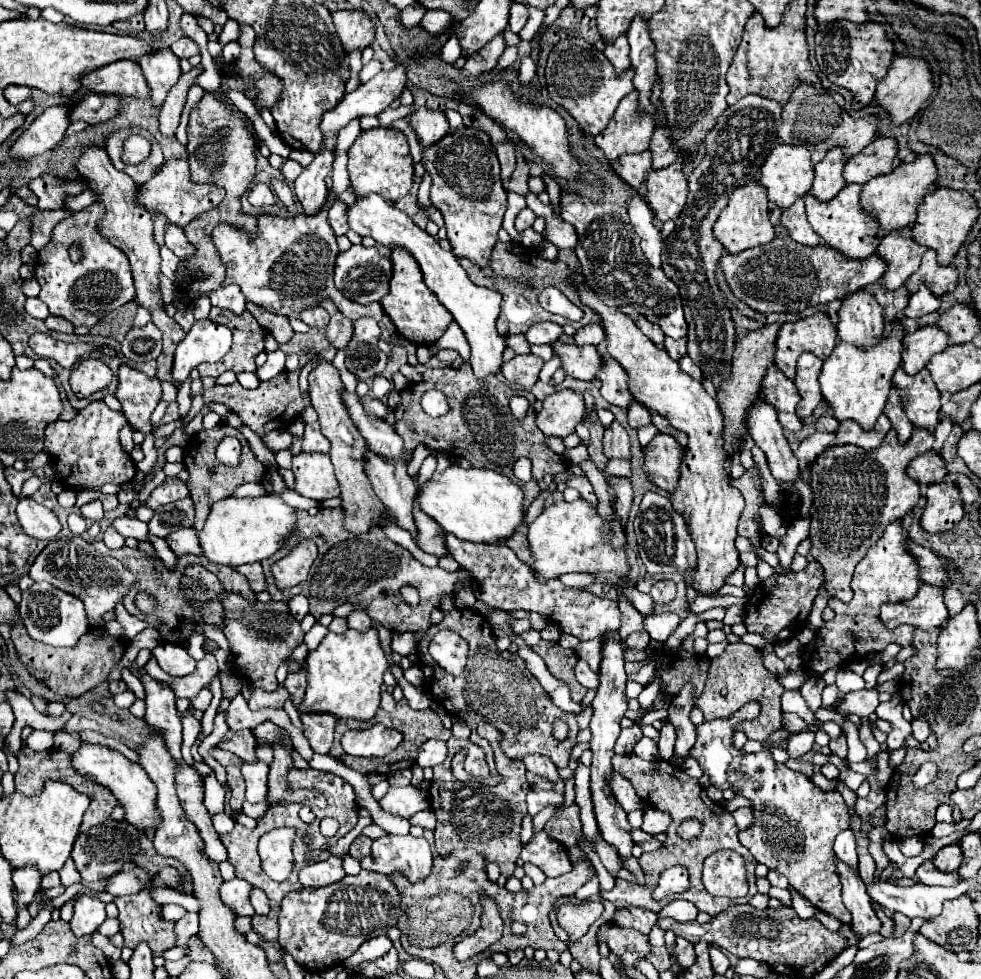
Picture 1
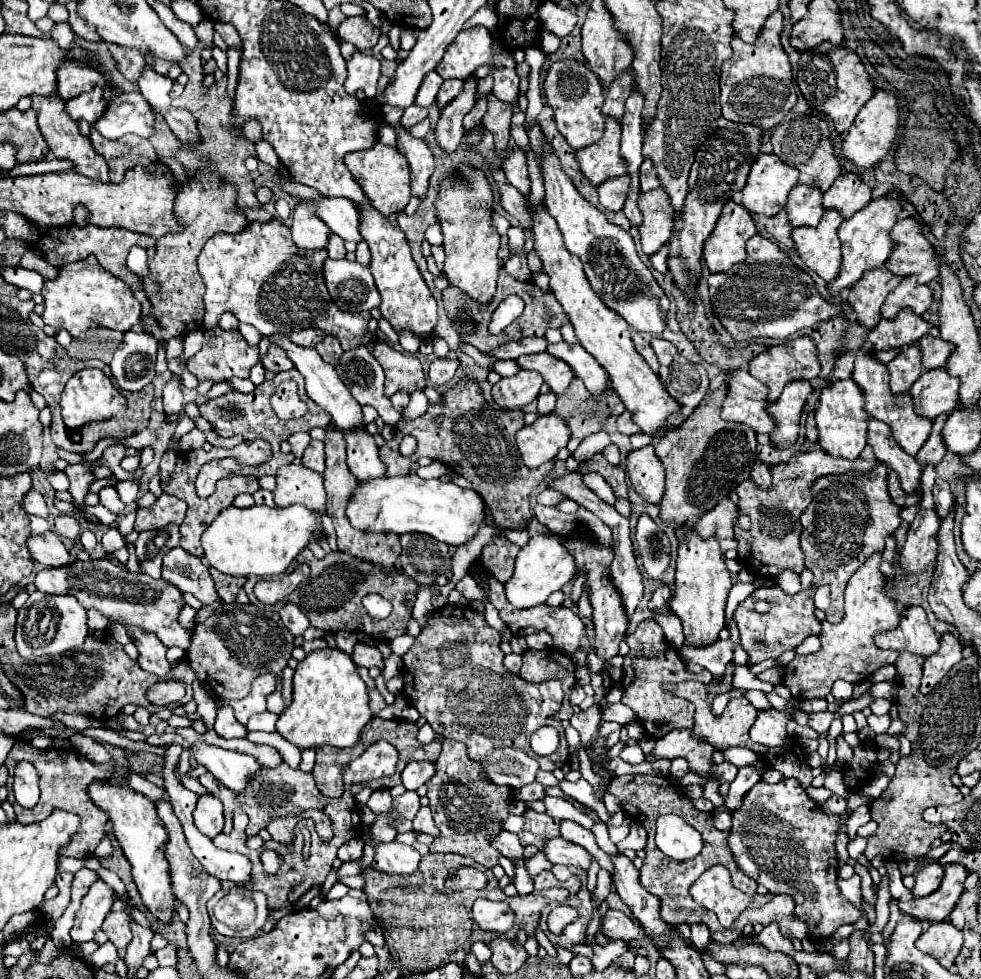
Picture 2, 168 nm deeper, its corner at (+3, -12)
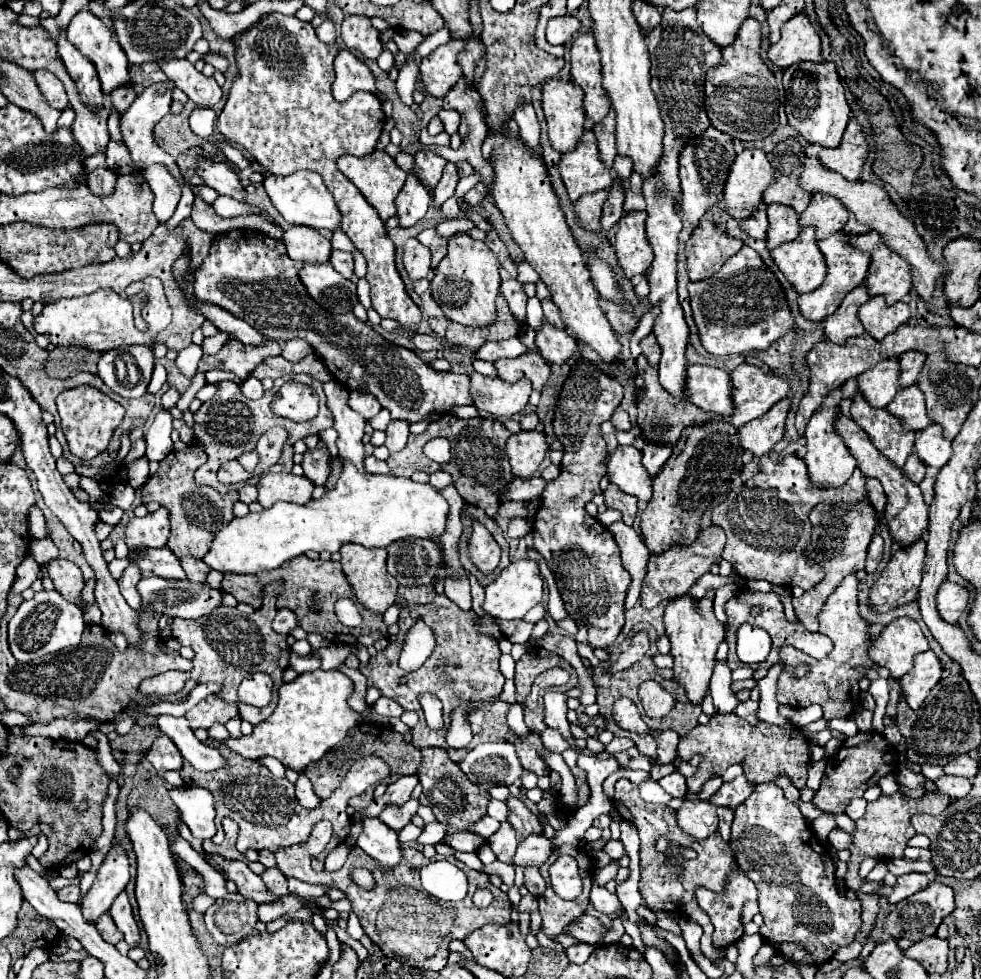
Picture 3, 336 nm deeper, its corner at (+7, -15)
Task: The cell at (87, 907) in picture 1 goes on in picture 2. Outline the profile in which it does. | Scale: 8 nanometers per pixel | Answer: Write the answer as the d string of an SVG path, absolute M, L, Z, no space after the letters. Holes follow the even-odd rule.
M97 879L81 901L81 907L75 915L75 925L69 931L71 939L75 943L91 941L95 931L101 929L101 923L111 911L113 903L115 903L115 891L103 879Z

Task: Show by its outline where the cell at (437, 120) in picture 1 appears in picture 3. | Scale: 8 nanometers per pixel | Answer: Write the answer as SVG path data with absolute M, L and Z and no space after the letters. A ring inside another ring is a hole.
M415 170L407 172L405 186L395 200L395 206L397 206L399 226L407 228L417 224L421 218L425 218L425 212L429 208L429 192L427 188L423 188L423 184L419 184Z

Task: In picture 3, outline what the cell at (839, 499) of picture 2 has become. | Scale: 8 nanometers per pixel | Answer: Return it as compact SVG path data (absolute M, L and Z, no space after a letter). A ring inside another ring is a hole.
M863 498L855 506L853 504L817 504L811 510L809 518L811 518L811 544L809 548L805 548L805 556L815 564L819 562L819 566L825 572L825 578L819 584L815 584L815 588L809 588L801 598L795 598L793 608L801 624L809 632L817 632L819 628L817 616L823 608L823 602L827 602L827 596L831 596L831 592L839 586L839 582L847 574L859 572L865 568L867 548L877 528L877 516L875 516L875 510L871 508L871 502Z

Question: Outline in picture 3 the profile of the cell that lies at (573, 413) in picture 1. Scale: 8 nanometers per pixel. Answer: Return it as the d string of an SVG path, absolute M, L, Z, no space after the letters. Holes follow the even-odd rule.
M543 430L519 432L507 440L507 456L513 468L513 474L519 478L531 478L537 474L549 452L547 434Z

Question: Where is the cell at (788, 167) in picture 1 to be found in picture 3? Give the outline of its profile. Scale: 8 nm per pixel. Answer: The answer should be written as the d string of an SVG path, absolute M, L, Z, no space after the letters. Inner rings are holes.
M747 148L731 164L723 200L733 218L743 220L763 206L763 188L775 180L775 170L759 148Z

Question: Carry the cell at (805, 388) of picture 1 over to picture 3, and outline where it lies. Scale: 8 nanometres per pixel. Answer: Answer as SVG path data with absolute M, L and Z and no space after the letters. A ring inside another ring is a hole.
M783 398L767 414L739 428L741 446L745 450L751 450L757 458L769 454L773 446L781 442L785 436L785 420L789 414L789 406L791 406L791 400Z

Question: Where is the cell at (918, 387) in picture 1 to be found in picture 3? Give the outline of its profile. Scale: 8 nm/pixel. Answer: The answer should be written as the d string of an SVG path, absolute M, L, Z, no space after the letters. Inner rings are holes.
M861 392L855 394L851 404L851 418L869 434L871 442L893 464L903 466L915 448L915 432L903 432L903 422L891 416L887 408L871 408Z

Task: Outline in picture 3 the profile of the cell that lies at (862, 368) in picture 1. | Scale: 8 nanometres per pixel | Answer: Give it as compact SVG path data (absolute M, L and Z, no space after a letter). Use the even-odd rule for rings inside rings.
M829 406L829 408L821 408L819 412L815 412L805 428L805 438L807 438L807 456L805 456L805 464L809 470L809 476L813 480L815 486L841 486L847 482L847 478L853 474L855 470L855 458L851 456L851 452L847 452L847 446L843 444L843 438L835 432L835 416L839 416L841 410L839 406Z

